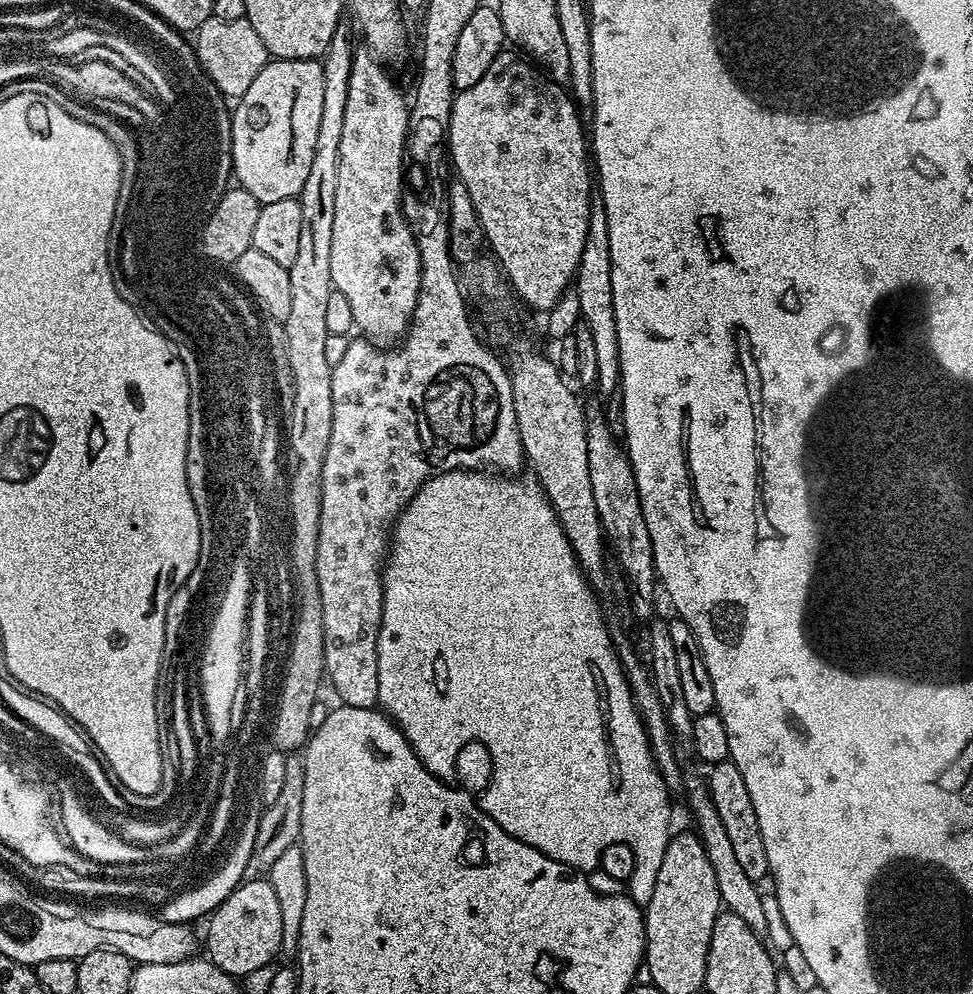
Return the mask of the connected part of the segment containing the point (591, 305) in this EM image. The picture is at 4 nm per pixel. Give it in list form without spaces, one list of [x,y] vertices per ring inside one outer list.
[[[593,199],[590,223],[587,226],[586,241],[582,248],[582,258],[576,271],[574,290],[578,294],[581,319],[584,319],[593,335],[594,347],[597,351],[598,378],[596,383],[604,395],[612,397],[617,393],[620,379],[620,355],[618,354],[617,327],[614,326],[613,290],[610,275],[610,240],[607,229],[604,203]]]

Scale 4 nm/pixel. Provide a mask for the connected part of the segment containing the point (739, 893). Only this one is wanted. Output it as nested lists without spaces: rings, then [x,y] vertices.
[[[685,775],[682,785],[682,793],[688,799],[688,808],[692,811],[692,818],[696,822],[695,829],[698,831],[700,840],[704,843],[706,856],[710,858],[710,866],[714,866],[714,876],[718,878],[718,890],[720,891],[720,903],[727,911],[738,914],[746,926],[757,934],[764,934],[768,928],[768,912],[764,909],[764,900],[760,897],[757,881],[751,880],[742,870],[738,863],[730,838],[726,829],[722,827],[722,817],[718,815],[718,809],[708,793],[708,785],[705,777]]]

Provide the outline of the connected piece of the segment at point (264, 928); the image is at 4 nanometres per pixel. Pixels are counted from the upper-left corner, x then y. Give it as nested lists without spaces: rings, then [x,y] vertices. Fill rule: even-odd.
[[[267,878],[252,879],[256,880],[248,880],[245,884],[237,883],[234,891],[226,898],[226,902],[218,905],[215,912],[211,913],[206,920],[208,923],[207,959],[218,965],[226,974],[237,978],[250,974],[250,970],[258,970],[258,966],[273,963],[277,959],[276,952],[281,951],[282,913],[278,907],[278,898],[274,894],[274,886],[270,886]]]

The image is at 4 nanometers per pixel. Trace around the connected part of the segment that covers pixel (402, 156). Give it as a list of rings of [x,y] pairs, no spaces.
[[[360,50],[352,57],[352,69],[350,70],[350,91],[346,93],[346,116],[342,121],[342,143],[338,146],[338,187],[334,194],[334,239],[330,241],[330,278],[335,291],[345,295],[350,301],[350,310],[354,313],[354,325],[361,328],[367,339],[377,342],[382,346],[392,346],[397,343],[407,332],[409,324],[412,323],[412,315],[416,309],[416,303],[420,297],[420,275],[422,274],[422,262],[416,235],[406,222],[404,211],[400,209],[400,193],[406,187],[406,168],[404,172],[404,160],[406,164],[406,141],[408,139],[408,113],[410,111],[409,101],[404,100],[400,88],[388,77],[388,72],[377,57],[371,51]]]

